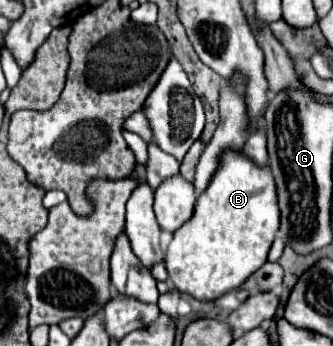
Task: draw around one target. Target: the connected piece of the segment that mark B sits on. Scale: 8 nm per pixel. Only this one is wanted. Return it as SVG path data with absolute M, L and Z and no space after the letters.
M228 149L220 155L220 165L212 175L206 191L198 197L194 215L172 233L172 241L166 251L168 281L176 285L180 293L188 293L200 301L212 301L236 287L240 287L256 269L266 263L270 245L280 227L280 207L276 181L268 165L254 163L242 149Z

